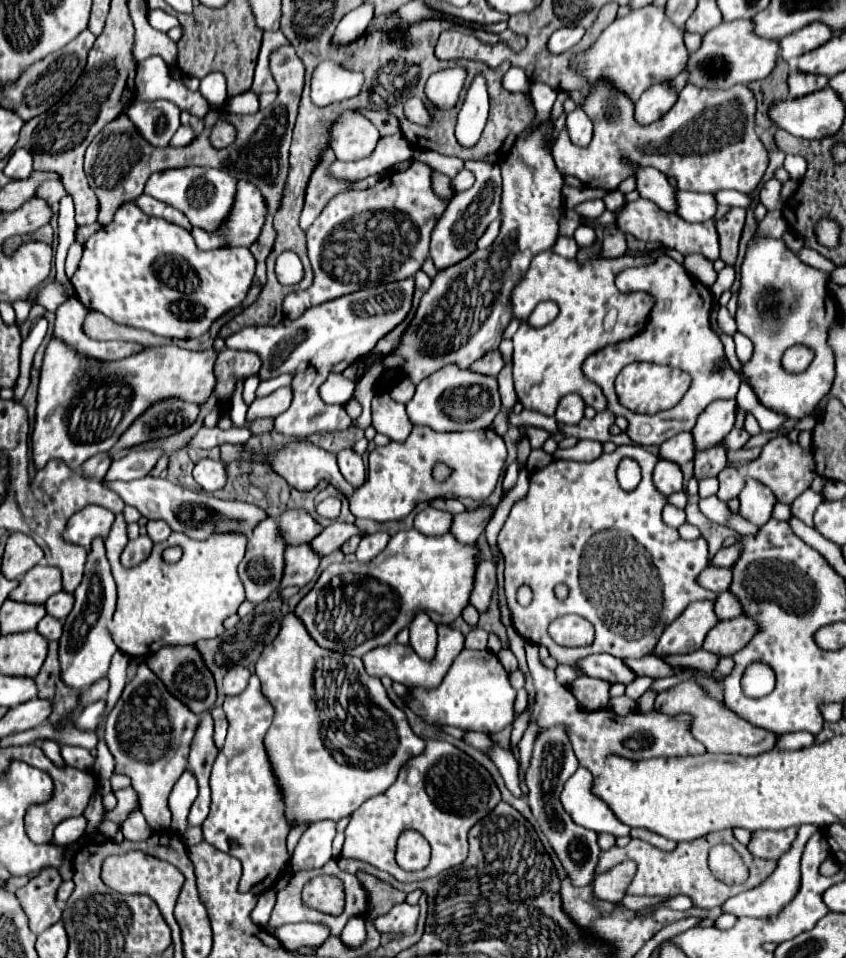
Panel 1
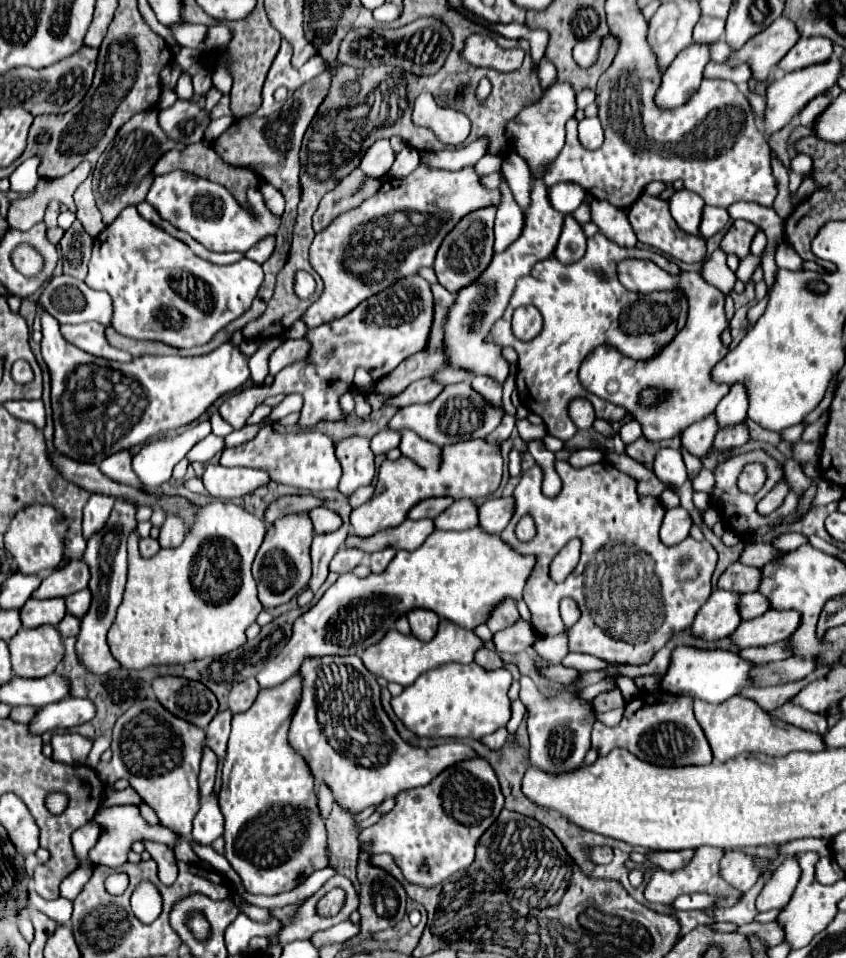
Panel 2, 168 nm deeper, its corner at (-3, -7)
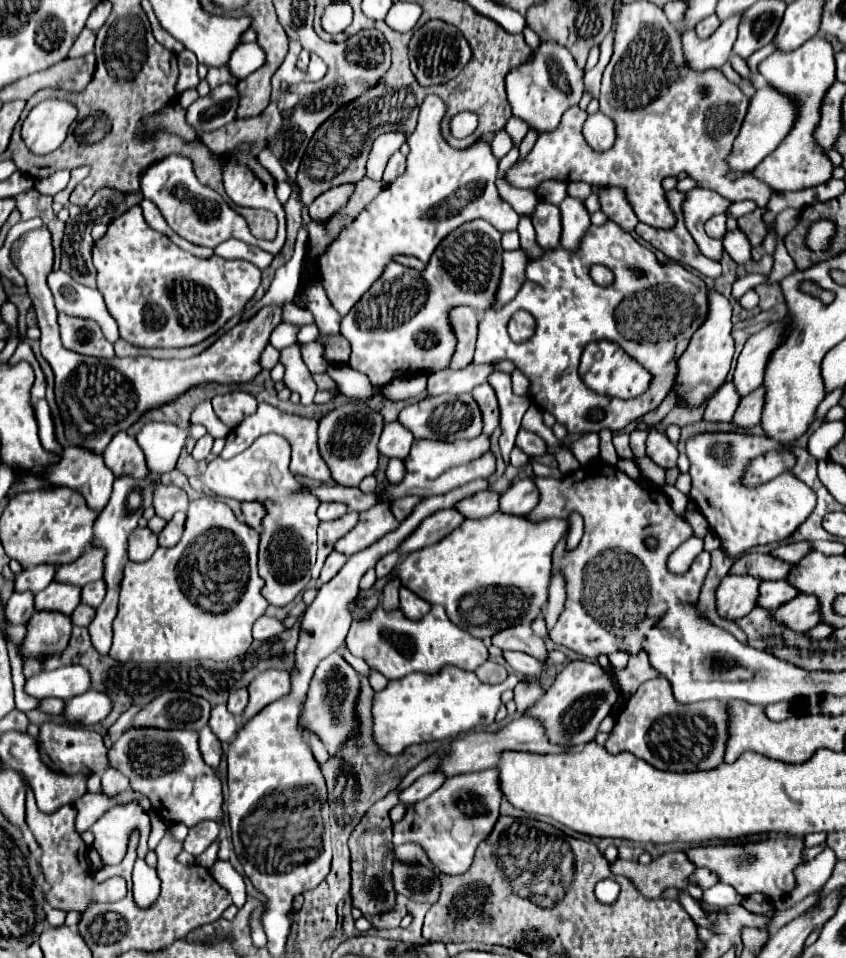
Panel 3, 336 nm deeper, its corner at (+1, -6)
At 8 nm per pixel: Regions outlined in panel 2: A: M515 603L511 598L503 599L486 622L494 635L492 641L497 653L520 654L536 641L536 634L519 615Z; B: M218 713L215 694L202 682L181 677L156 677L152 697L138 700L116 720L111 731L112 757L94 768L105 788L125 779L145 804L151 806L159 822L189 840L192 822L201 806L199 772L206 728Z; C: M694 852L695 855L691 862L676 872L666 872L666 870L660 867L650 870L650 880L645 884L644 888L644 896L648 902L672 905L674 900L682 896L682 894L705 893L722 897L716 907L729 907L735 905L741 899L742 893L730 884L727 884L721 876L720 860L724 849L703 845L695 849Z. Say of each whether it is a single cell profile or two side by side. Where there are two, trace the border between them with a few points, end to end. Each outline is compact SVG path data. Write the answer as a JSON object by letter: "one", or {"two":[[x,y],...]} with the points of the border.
{"A":{"two":[[522,619],[500,629],[494,635]]},"B":{"two":[[152,696],[177,717],[185,719],[204,730]]},"C":"one"}

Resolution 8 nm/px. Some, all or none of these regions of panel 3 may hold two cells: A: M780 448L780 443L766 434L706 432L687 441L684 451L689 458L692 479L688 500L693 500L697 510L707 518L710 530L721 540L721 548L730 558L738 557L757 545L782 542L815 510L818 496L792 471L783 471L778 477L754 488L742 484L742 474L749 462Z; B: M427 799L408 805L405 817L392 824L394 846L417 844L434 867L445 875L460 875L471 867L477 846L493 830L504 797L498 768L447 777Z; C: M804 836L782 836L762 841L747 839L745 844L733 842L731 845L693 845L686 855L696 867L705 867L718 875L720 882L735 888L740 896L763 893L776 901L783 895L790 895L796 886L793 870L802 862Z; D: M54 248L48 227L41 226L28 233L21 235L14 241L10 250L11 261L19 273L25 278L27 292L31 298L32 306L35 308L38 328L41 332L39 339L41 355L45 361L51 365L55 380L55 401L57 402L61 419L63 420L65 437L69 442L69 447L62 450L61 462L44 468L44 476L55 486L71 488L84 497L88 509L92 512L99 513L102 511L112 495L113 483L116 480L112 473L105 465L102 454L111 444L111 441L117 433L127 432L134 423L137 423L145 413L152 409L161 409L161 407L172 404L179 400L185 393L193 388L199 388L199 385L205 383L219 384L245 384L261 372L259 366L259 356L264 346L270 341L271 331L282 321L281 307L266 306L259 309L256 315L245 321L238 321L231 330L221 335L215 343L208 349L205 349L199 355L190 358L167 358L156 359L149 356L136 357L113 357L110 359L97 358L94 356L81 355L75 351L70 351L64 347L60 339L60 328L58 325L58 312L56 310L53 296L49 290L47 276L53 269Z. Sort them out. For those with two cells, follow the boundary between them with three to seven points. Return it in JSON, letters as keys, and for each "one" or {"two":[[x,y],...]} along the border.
{"A":"one","B":"one","C":"one","D":{"two":[[70,446],[85,448],[90,452],[101,455]]}}

